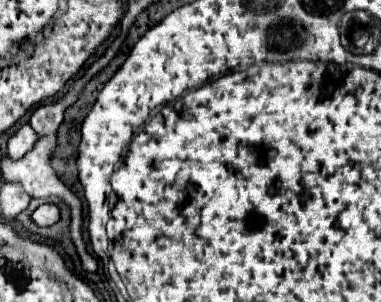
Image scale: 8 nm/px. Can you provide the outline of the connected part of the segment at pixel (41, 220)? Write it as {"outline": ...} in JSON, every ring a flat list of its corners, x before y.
{"outline":[[43,204,43,206,39,206,33,212,33,220,39,226,51,226,51,224,55,224,59,220,59,206,55,206,55,204]]}

